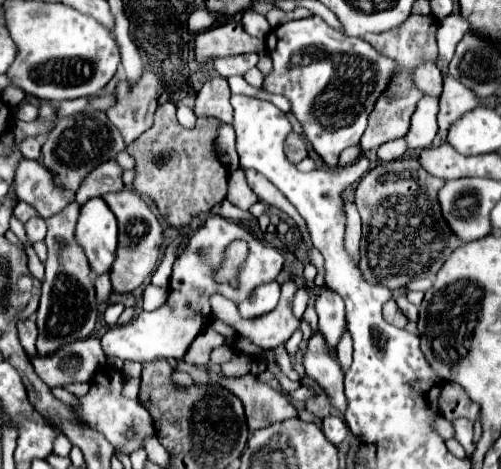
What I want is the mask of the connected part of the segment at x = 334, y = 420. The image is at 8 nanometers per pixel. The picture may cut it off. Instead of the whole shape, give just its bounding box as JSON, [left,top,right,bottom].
[323,415,349,445]

